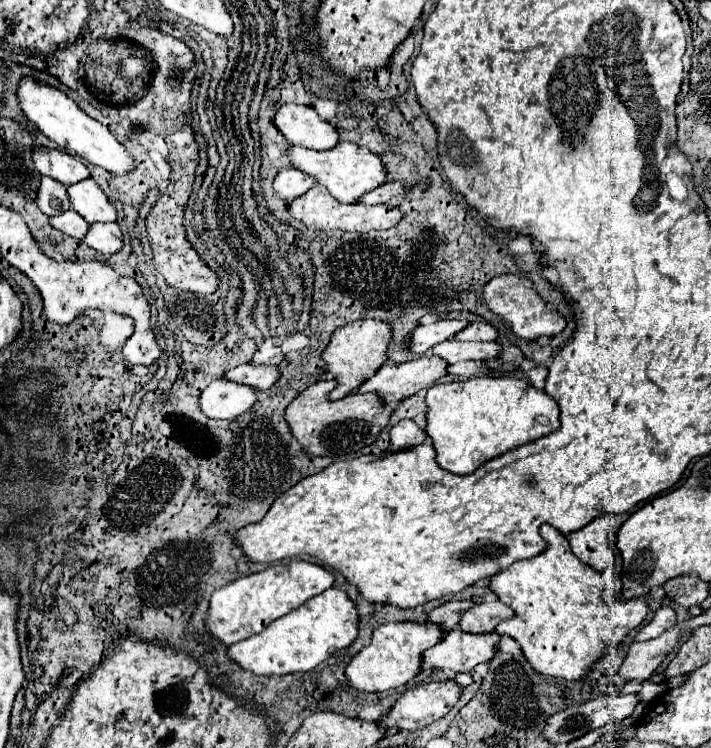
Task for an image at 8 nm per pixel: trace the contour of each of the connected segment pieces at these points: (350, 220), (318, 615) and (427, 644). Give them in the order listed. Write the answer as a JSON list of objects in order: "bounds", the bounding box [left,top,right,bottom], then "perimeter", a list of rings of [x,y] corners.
[{"bounds":[289,184,403,232],"perimeter":[[[321,184],[313,186],[307,194],[299,196],[297,200],[293,200],[289,204],[289,212],[293,214],[293,218],[305,222],[311,230],[349,230],[349,232],[385,230],[385,228],[395,226],[403,218],[403,212],[397,210],[395,206],[391,206],[391,204],[377,204],[377,206],[365,206],[365,204],[349,206],[349,204],[341,204]]]},{"bounds":[229,588,359,676],"perimeter":[[[329,588],[317,598],[307,600],[297,612],[289,612],[281,620],[275,620],[263,632],[241,640],[229,648],[229,658],[235,660],[243,670],[283,676],[293,672],[309,672],[325,662],[335,652],[351,646],[359,634],[359,612],[349,594],[341,588]]]},{"bounds":[345,622,443,692],"perimeter":[[[391,622],[379,626],[373,632],[373,642],[349,662],[345,670],[349,684],[361,692],[383,692],[407,684],[421,672],[423,652],[441,642],[443,634],[441,626],[433,622]]]}]

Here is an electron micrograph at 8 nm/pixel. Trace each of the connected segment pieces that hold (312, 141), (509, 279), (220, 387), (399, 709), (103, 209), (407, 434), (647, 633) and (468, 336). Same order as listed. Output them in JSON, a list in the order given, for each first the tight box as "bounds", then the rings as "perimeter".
[{"bounds":[275,104,339,150],"perimeter":[[[283,104],[275,114],[275,126],[293,146],[329,150],[339,142],[337,128],[327,120],[321,120],[313,106]]]},{"bounds":[485,274,565,340],"perimeter":[[[503,274],[493,278],[485,286],[485,302],[491,312],[501,316],[505,322],[511,324],[511,330],[519,338],[537,340],[541,336],[557,336],[565,328],[565,316],[559,310],[549,310],[545,300],[539,296],[535,284],[519,274]]]},{"bounds":[199,378,259,420],"perimeter":[[[217,378],[203,390],[199,404],[209,418],[233,420],[243,412],[247,412],[249,408],[253,408],[257,400],[259,400],[257,388],[249,388],[245,384]]]},{"bounds":[379,682,461,730],"perimeter":[[[429,682],[413,690],[403,692],[389,714],[379,722],[383,728],[419,730],[439,718],[443,718],[459,700],[461,686],[447,682]]]},{"bounds":[67,178,117,224],"perimeter":[[[87,178],[79,184],[73,184],[67,188],[73,210],[81,214],[89,224],[95,222],[115,222],[117,212],[105,192],[99,188],[99,184],[93,178]]]},{"bounds":[389,420,429,450],"perimeter":[[[401,420],[397,426],[391,428],[389,436],[391,436],[393,450],[407,450],[407,448],[419,446],[421,442],[429,440],[427,432],[419,428],[413,420]]]},{"bounds":[635,606,677,640],"perimeter":[[[661,606],[653,618],[651,624],[647,624],[645,628],[639,630],[639,634],[635,636],[635,640],[649,640],[649,638],[657,638],[659,634],[663,634],[667,628],[671,628],[677,620],[675,608],[673,606]]]},{"bounds":[457,322,497,342],"perimeter":[[[471,322],[465,330],[461,330],[457,336],[457,340],[477,340],[477,342],[485,342],[485,340],[497,340],[497,328],[491,326],[489,322]]]}]

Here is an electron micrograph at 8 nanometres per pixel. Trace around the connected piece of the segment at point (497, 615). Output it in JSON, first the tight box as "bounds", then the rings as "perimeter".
{"bounds":[461,591,515,634],"perimeter":[[[492,591],[486,592],[483,601],[483,604],[475,604],[471,610],[463,614],[463,620],[461,620],[463,632],[469,632],[469,634],[493,632],[501,620],[515,616],[515,612],[498,600],[498,596]]]}

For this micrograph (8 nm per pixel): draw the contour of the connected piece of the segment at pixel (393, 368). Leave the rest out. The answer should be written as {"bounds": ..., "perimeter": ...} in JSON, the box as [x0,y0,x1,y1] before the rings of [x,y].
{"bounds":[355,356,449,404],"perimeter":[[[421,356],[401,364],[387,362],[371,380],[361,384],[355,394],[377,392],[385,404],[399,402],[413,396],[421,388],[433,386],[447,374],[447,366],[449,364],[445,364],[439,356]]]}

